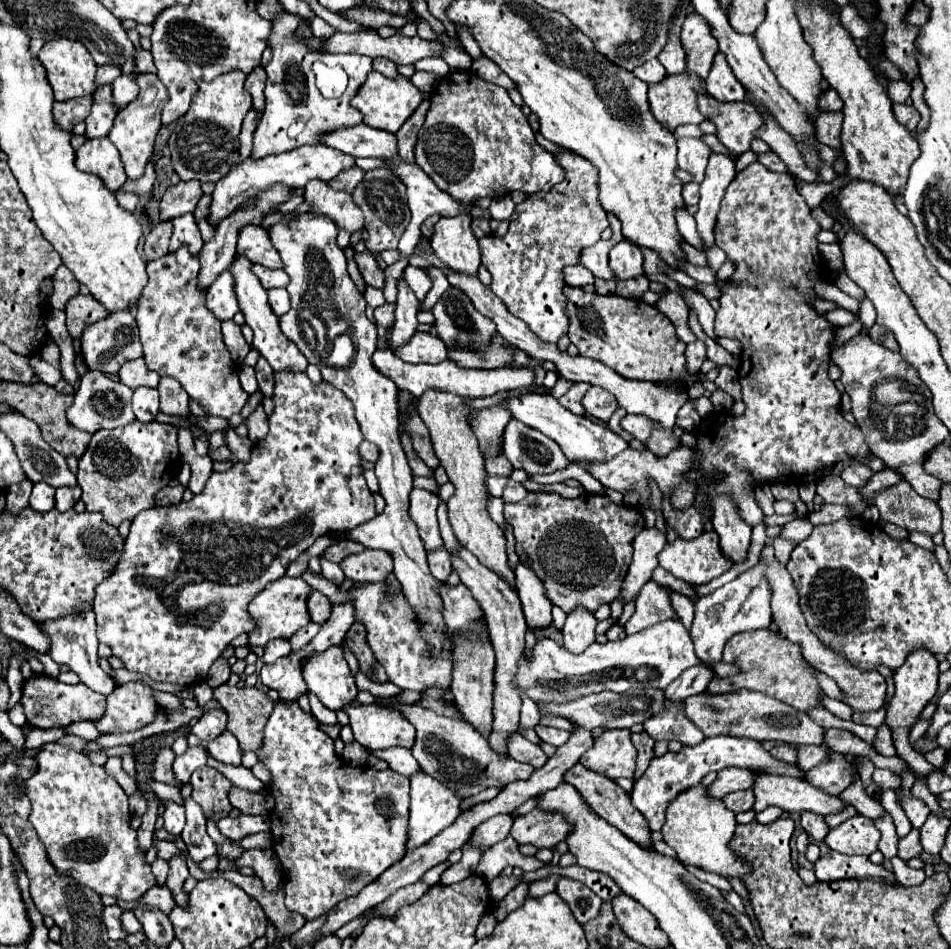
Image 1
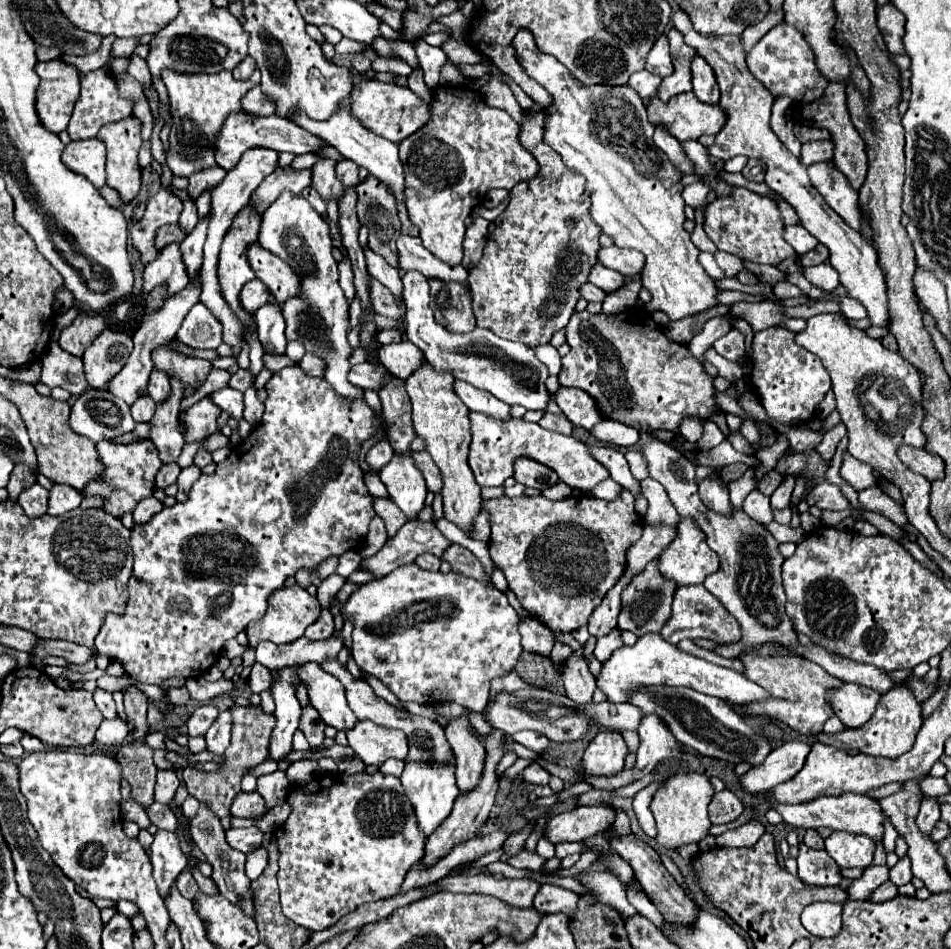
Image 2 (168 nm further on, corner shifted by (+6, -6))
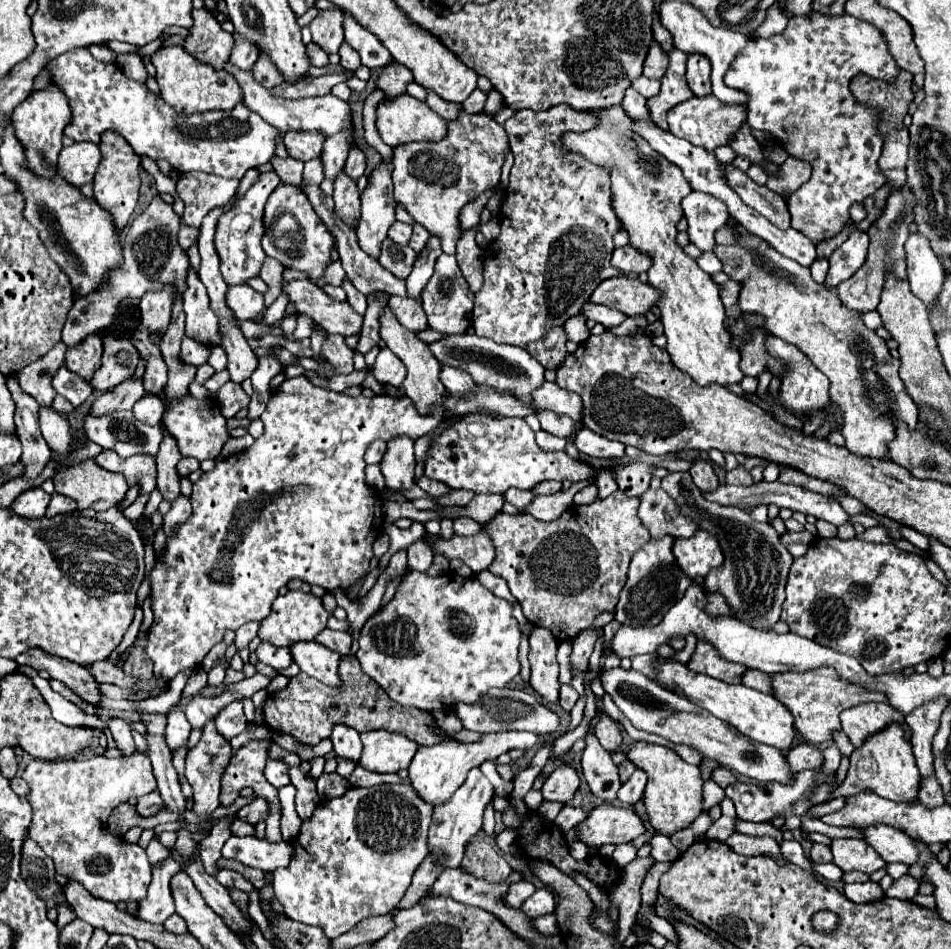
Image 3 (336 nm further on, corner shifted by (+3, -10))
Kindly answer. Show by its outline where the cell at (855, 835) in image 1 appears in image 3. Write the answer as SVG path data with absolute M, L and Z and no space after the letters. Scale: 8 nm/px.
M833 839L831 843L833 863L847 871L863 871L873 873L883 867L883 859L869 843L863 839Z

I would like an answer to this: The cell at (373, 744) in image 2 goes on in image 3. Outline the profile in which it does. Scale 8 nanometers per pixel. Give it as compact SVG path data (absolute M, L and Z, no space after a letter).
M365 731L361 733L361 741L363 741L363 753L359 765L373 773L397 773L399 769L407 769L413 755L419 749L415 741L407 739L401 733L389 733L389 731Z

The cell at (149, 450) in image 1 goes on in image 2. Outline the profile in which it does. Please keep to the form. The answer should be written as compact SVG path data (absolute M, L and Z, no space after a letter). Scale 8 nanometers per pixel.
M148 439L134 441L128 445L100 441L96 447L102 457L102 463L106 465L106 477L102 477L102 481L98 481L98 485L90 485L90 489L86 489L86 493L84 493L84 497L94 497L94 495L106 497L106 505L102 509L112 513L114 517L122 517L124 513L134 511L134 507L144 497L150 497L154 493L154 477L156 477L158 469L162 467L162 463L158 461L158 451L154 449L152 441L148 441Z

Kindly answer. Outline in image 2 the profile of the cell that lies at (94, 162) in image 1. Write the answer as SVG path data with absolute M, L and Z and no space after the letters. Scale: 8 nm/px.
M100 139L70 141L62 151L62 161L74 173L84 175L94 187L102 187L106 181L106 149Z

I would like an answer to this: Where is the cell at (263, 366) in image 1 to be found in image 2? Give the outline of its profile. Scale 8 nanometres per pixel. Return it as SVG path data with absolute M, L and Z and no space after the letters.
M238 369L238 371L230 377L230 381L228 381L228 387L236 389L236 391L240 391L240 393L244 393L250 385L252 385L252 375L250 375L246 369Z

